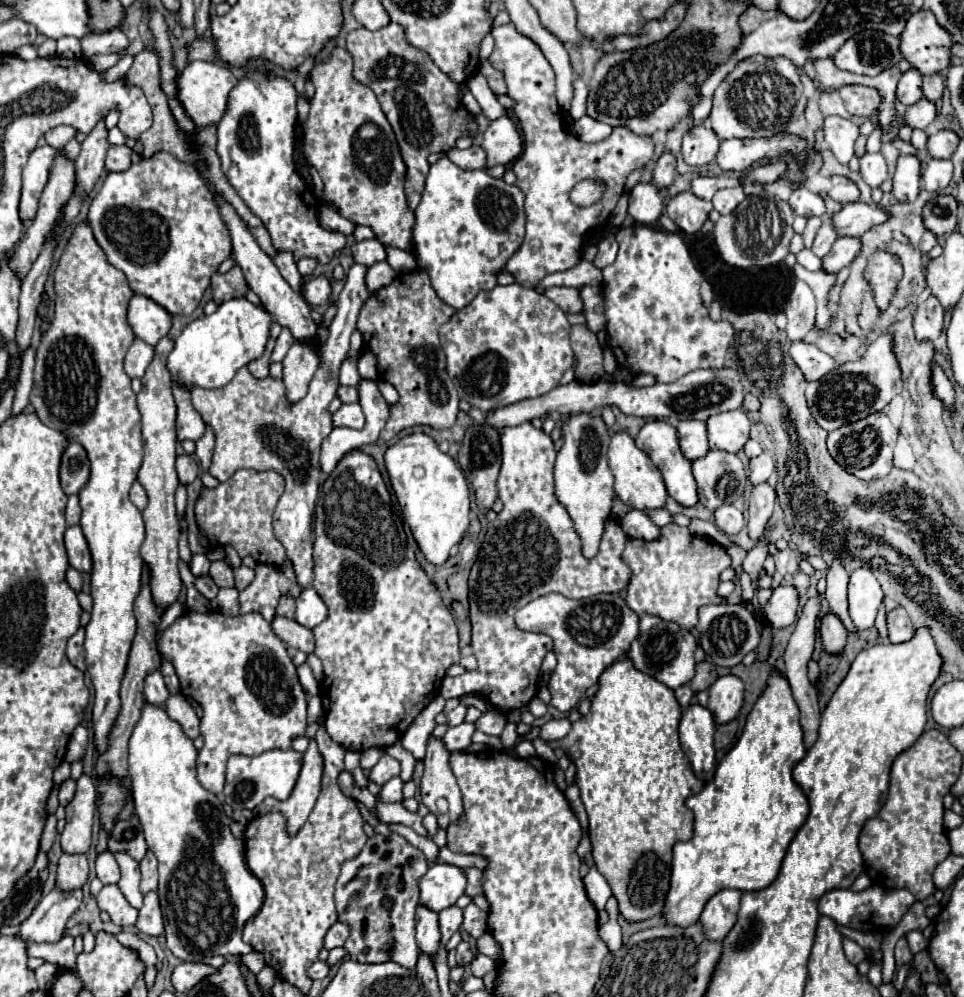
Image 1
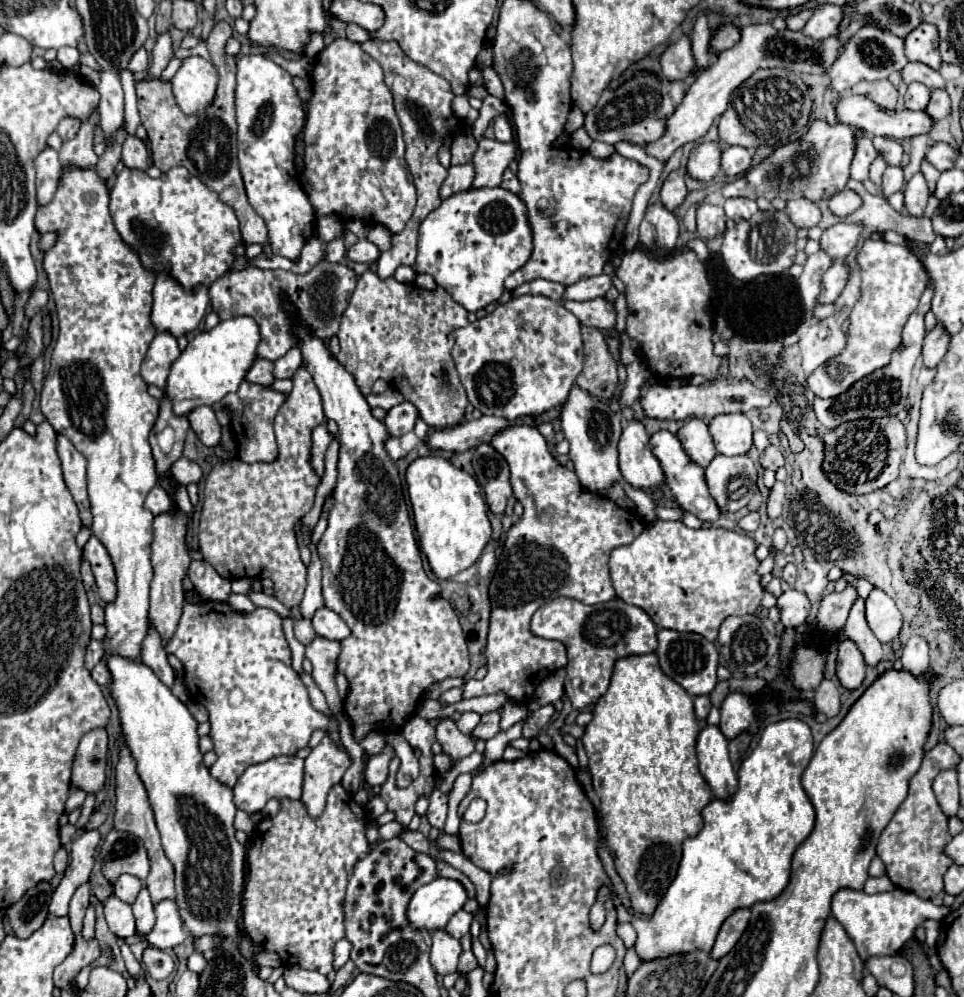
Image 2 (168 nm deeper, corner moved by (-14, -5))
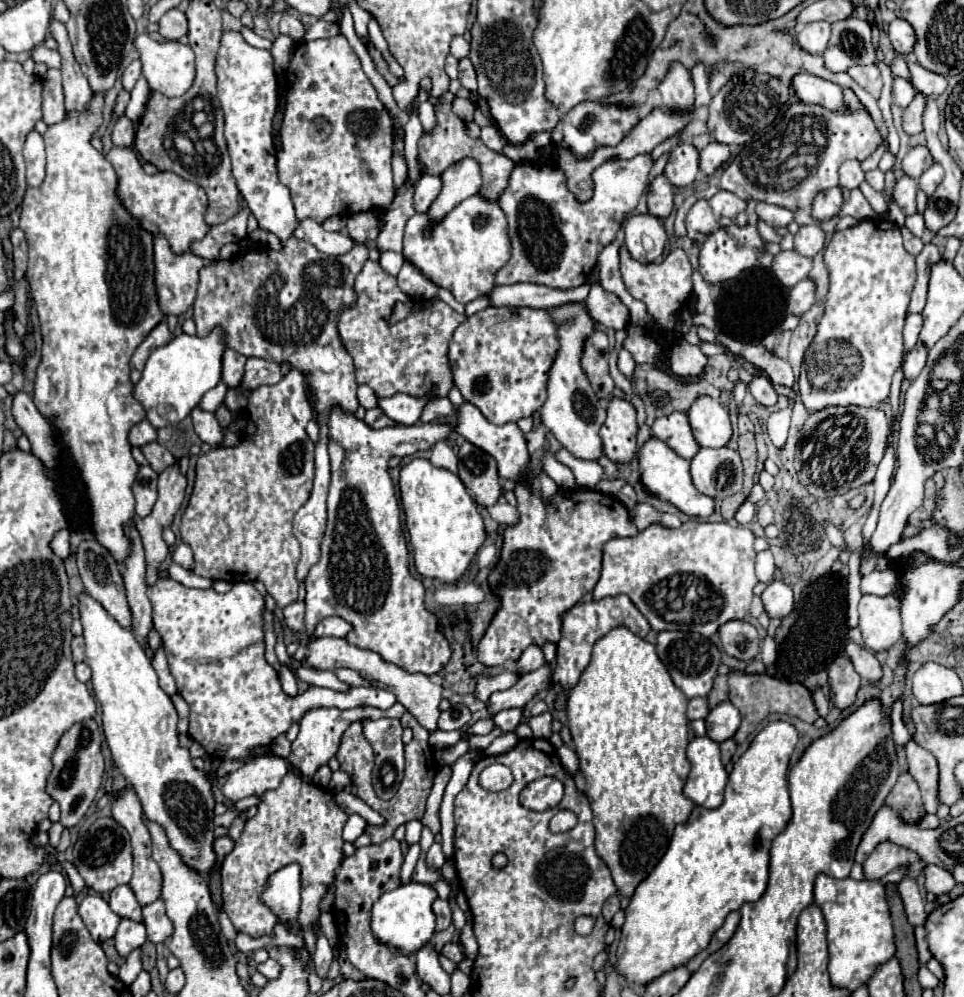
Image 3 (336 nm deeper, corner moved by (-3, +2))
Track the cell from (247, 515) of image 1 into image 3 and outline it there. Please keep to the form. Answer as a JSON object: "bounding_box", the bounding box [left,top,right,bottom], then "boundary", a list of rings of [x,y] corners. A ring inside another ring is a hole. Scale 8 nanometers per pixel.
{"bounding_box":[179,369,313,607],"boundary":[[[291,369],[279,383],[275,385],[265,385],[265,387],[259,387],[251,393],[249,397],[249,405],[247,405],[247,413],[251,417],[251,423],[257,427],[255,435],[243,439],[239,445],[235,447],[213,447],[209,453],[205,455],[199,455],[197,459],[197,479],[195,479],[195,487],[193,487],[193,493],[191,493],[191,499],[189,499],[189,505],[187,509],[183,511],[183,517],[181,517],[181,525],[179,525],[179,533],[181,533],[181,541],[187,543],[193,551],[193,557],[195,557],[195,567],[191,569],[191,573],[195,575],[201,575],[201,577],[207,577],[207,579],[213,579],[213,581],[227,581],[227,583],[239,583],[239,581],[261,581],[265,587],[267,587],[267,593],[275,599],[277,607],[287,607],[289,603],[293,603],[297,599],[297,589],[299,589],[299,581],[295,581],[295,565],[299,563],[299,541],[295,539],[293,535],[293,515],[299,511],[299,507],[303,507],[311,495],[311,489],[313,489],[313,441],[307,437],[305,433],[305,425],[313,419],[313,411],[311,411],[311,405],[307,403],[307,391],[305,387],[301,389],[301,381],[303,381],[303,375],[301,373],[295,373],[295,369]]]}

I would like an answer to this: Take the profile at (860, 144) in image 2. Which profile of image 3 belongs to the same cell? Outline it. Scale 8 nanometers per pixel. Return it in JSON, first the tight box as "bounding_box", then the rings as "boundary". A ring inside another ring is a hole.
{"bounding_box":[839,161,863,189],"boundary":[[[845,161],[839,167],[839,187],[841,189],[857,189],[863,183],[863,169],[859,161]]]}

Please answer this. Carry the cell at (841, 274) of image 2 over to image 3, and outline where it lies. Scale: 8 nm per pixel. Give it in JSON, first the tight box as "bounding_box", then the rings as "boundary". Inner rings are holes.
{"bounding_box":[787,279,815,317],"boundary":[[[803,279],[789,291],[787,313],[801,317],[813,303],[815,303],[815,283]]]}

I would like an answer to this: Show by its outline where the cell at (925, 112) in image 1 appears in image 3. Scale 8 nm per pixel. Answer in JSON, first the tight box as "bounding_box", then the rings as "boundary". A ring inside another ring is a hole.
{"bounding_box":[791,71,843,113],"boundary":[[[807,71],[797,73],[791,79],[791,83],[793,83],[793,91],[799,97],[799,101],[823,105],[827,109],[835,109],[837,113],[843,113],[843,93],[839,85],[825,81],[821,77],[815,77]]]}

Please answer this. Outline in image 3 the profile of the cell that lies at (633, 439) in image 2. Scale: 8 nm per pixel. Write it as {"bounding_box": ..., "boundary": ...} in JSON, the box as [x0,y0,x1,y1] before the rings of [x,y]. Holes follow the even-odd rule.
{"bounding_box":[601,397,637,463],"boundary":[[[613,397],[607,407],[607,421],[601,427],[603,453],[615,463],[631,463],[637,451],[635,407],[627,399]]]}

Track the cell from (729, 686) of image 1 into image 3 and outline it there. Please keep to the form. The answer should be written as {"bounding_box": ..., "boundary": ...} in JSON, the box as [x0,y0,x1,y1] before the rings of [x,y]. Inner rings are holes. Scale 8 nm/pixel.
{"bounding_box":[705,701,741,743],"boundary":[[[725,701],[723,705],[717,705],[715,709],[709,711],[705,723],[707,723],[707,737],[713,739],[715,743],[723,743],[731,739],[739,729],[741,715],[733,703]]]}

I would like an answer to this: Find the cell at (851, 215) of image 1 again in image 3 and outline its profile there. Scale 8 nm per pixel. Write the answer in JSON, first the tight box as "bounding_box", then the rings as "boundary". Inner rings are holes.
{"bounding_box":[795,225,825,257],"boundary":[[[819,225],[801,227],[795,235],[795,251],[803,257],[815,257],[825,247],[825,235]]]}

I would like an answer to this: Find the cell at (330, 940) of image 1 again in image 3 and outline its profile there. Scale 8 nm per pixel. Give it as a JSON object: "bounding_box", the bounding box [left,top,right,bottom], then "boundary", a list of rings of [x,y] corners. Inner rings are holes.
{"bounding_box":[311,933,333,979],"boundary":[[[323,933],[317,935],[317,943],[315,943],[315,953],[311,955],[313,957],[313,965],[315,965],[315,973],[323,979],[329,971],[329,965],[331,965],[331,959],[333,959],[333,953],[331,953],[331,945],[327,941],[327,937]]]}

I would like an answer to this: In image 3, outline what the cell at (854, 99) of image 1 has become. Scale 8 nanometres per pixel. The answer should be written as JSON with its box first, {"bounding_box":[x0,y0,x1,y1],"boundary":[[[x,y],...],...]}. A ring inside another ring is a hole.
{"bounding_box":[847,65,883,99],"boundary":[[[857,65],[857,67],[851,67],[847,71],[865,91],[869,91],[875,99],[879,99],[881,95],[881,87],[883,87],[883,79],[881,79],[881,73],[877,69],[877,65]]]}

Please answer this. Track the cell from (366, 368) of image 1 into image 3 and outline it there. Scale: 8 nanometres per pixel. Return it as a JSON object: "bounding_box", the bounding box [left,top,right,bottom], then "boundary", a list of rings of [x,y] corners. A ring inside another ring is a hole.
{"bounding_box":[357,385,377,409],"boundary":[[[361,385],[357,389],[357,401],[359,401],[359,405],[363,409],[373,409],[375,403],[377,403],[377,397],[375,397],[375,393],[373,393],[373,389],[369,385]]]}

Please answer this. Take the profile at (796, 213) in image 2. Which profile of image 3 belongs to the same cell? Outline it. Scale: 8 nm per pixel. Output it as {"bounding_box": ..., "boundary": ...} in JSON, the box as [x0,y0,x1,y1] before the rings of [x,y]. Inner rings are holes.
{"bounding_box":[755,203,793,227],"boundary":[[[757,203],[755,213],[761,221],[765,221],[771,227],[787,227],[793,221],[793,213],[789,209],[777,207],[777,205],[769,205],[769,203]]]}

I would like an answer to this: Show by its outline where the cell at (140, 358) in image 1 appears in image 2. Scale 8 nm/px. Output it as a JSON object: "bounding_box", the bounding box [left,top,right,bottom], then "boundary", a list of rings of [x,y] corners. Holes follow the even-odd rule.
{"bounding_box":[142,332,180,388],"boundary":[[[168,332],[156,334],[156,338],[152,340],[148,354],[142,362],[142,378],[146,384],[154,384],[158,388],[166,386],[166,378],[170,374],[170,366],[172,362],[180,356],[176,338]]]}

